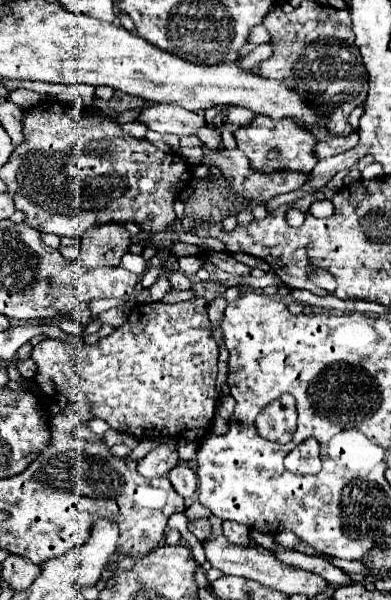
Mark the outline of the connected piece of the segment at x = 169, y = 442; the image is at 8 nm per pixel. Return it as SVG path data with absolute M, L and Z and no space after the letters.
M161 439L161 445L151 453L147 453L137 463L137 473L147 479L169 475L169 471L179 463L175 445L177 445L177 439Z

